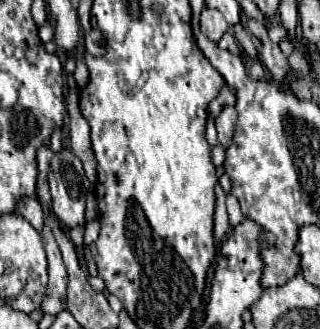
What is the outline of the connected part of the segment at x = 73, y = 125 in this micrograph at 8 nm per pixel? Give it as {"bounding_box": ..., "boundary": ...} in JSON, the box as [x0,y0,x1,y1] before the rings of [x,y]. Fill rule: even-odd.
{"bounding_box":[66,105,96,189],"boundary":[[[66,105],[70,115],[70,147],[76,153],[76,157],[84,163],[86,177],[90,181],[90,189],[94,189],[96,183],[96,159],[90,145],[90,127],[86,119],[82,117],[78,105]]]}

